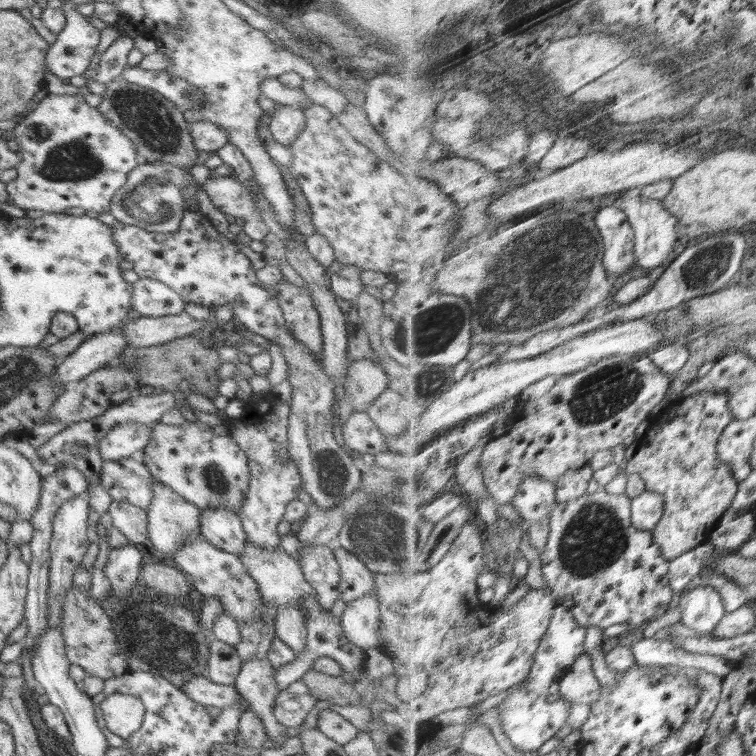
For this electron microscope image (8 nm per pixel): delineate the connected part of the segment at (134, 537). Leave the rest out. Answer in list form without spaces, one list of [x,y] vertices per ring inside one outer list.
[[[112,501],[108,514],[112,517],[113,528],[124,534],[130,545],[148,544],[147,541],[147,515],[144,510],[125,501]]]

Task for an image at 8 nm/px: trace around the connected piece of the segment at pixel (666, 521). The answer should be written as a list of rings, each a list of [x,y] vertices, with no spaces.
[[[716,390],[700,392],[686,400],[674,400],[660,414],[650,418],[650,430],[638,441],[636,452],[624,469],[629,478],[643,479],[646,490],[659,492],[666,498],[666,514],[653,534],[655,542],[663,550],[663,556],[671,562],[710,541],[718,523],[730,511],[736,494],[739,494],[740,482],[735,471],[720,458],[720,437],[735,420],[731,400],[728,393]]]

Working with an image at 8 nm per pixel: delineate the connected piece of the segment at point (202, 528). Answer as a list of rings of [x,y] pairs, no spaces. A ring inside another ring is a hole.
[[[208,508],[199,515],[199,532],[219,550],[240,556],[247,541],[237,514],[226,508]]]

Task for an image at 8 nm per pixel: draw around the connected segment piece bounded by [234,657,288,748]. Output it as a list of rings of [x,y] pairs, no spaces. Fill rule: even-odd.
[[[266,657],[246,659],[241,663],[234,686],[238,694],[246,700],[247,709],[252,709],[260,717],[267,738],[271,737],[273,740],[272,748],[284,745],[284,741],[288,739],[285,734],[286,727],[282,726],[272,714],[278,690],[271,662]]]

